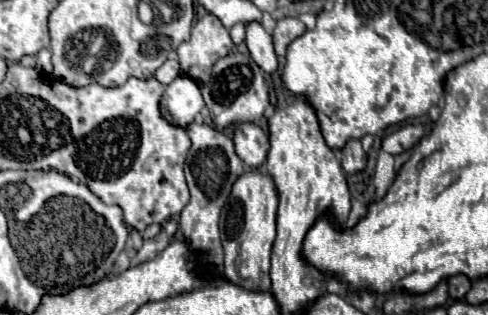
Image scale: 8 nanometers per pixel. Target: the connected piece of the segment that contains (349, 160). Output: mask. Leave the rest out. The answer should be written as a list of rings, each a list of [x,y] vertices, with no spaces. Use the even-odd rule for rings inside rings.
[[[352,139],[346,143],[346,147],[342,149],[340,161],[342,161],[342,167],[346,173],[358,173],[366,167],[366,155],[364,155],[358,139]]]

